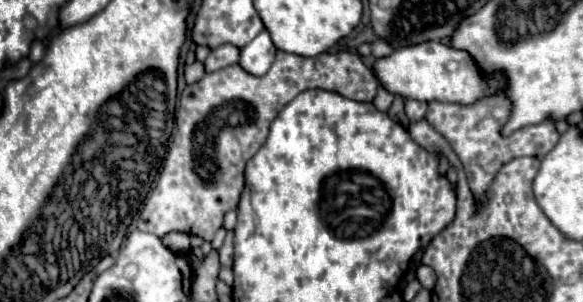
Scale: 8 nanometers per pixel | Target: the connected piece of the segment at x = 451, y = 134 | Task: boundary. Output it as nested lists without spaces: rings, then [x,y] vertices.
[[[489,95],[487,99],[479,99],[475,105],[429,101],[429,109],[427,109],[425,119],[429,121],[429,125],[437,133],[441,133],[449,141],[455,155],[461,159],[465,173],[467,173],[469,187],[475,193],[479,203],[485,203],[485,199],[481,199],[481,197],[485,195],[485,191],[487,191],[489,183],[493,181],[493,177],[497,175],[497,171],[507,161],[511,161],[515,157],[543,159],[543,155],[547,155],[547,151],[551,151],[551,147],[555,147],[555,143],[559,139],[553,119],[545,119],[539,125],[523,127],[523,129],[511,133],[509,137],[501,135],[503,125],[509,121],[511,109],[513,109],[511,99],[503,97],[503,95]]]

